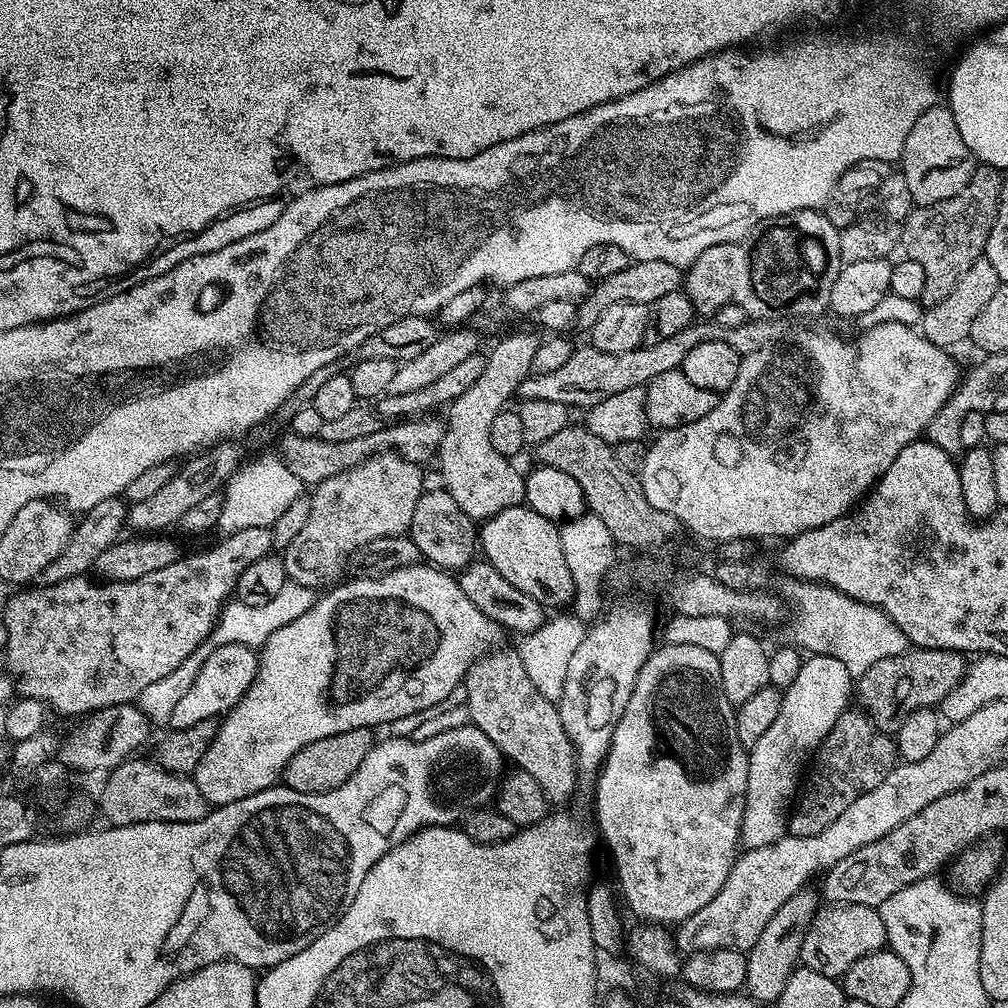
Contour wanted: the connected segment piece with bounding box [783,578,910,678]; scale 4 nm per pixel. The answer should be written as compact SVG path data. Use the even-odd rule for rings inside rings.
M795 578L787 582L783 595L790 605L790 614L792 610L792 621L788 624L788 636L792 640L789 641L805 653L838 658L838 662L850 670L852 677L858 678L866 674L874 662L908 651L910 645L906 634L898 630L881 608L844 596L829 584L814 584L810 580ZM844 604L848 607L848 620L840 621L844 616Z

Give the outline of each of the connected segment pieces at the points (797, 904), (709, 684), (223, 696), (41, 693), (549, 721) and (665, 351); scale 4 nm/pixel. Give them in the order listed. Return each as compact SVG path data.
M805 886L798 890L798 894L794 894L794 898L786 898L786 902L778 906L774 918L770 918L762 934L758 934L758 942L754 942L754 946L747 949L748 961L744 983L747 995L762 1001L765 1006L775 1005L779 1001L782 990L786 990L790 974L800 964L802 942L806 942L806 934L821 904L817 889L815 892L812 886Z
M664 642L664 643L661 643L661 645L662 645L662 646L661 646L661 648L660 648L660 645L659 645L659 647L657 647L657 648L656 648L656 649L655 649L655 651L653 651L653 653L652 653L652 655L651 655L651 656L649 656L649 658L648 658L648 661L646 661L646 662L645 662L645 664L644 664L644 665L643 665L643 666L642 666L642 670L641 670L641 671L640 671L640 673L639 673L639 674L638 674L638 678L637 678L637 679L636 679L636 681L635 681L635 682L634 682L634 692L633 692L633 693L632 693L632 694L630 694L630 702L626 702L626 710L622 710L622 718L618 718L618 726L614 726L614 734L613 734L613 735L612 735L612 741L611 741L611 742L610 742L610 746L609 746L609 747L608 747L608 753L607 753L607 754L606 754L606 758L605 758L605 759L604 759L604 762L603 762L603 765L602 765L602 767L601 767L601 769L600 769L600 771L599 771L599 773L598 773L598 775L597 775L597 776L596 776L596 777L595 777L595 780L596 780L596 779L597 779L597 780L596 780L596 824L597 824L597 825L596 825L596 824L595 824L595 827L596 827L596 828L597 828L597 829L598 829L598 836L599 836L599 839L600 839L600 840L601 840L601 841L602 841L602 844L603 844L603 847L604 847L604 844L605 844L605 846L606 846L606 847L608 847L608 848L609 848L609 850L610 850L610 851L612 851L612 864L613 864L613 866L614 866L614 867L616 867L616 880L617 880L617 882L618 882L618 883L620 883L620 892L621 892L621 893L620 893L620 892L619 892L619 895L620 895L620 896L621 896L621 897L622 897L622 900L623 900L623 896L622 896L622 895L624 895L624 900L625 900L625 902L626 902L626 903L628 903L628 908L629 908L629 910L630 910L630 911L632 911L632 912L633 912L633 914L634 914L634 915L636 915L636 916L637 916L637 917L636 917L636 918L635 918L635 919L636 919L636 920L637 920L637 921L640 921L640 922L647 922L647 923L650 923L650 924L663 924L663 925L665 925L665 926L679 926L679 925L681 925L681 924L683 924L683 923L684 923L684 920L685 920L685 919L686 919L686 918L690 918L690 917L691 917L691 916L693 916L693 915L694 915L694 914L698 914L698 910L702 910L702 906L706 906L706 902L710 902L710 898L714 898L714 894L718 894L718 890L722 890L722 886L726 886L726 878L727 878L727 877L728 877L728 875L729 875L729 874L730 874L730 870L731 870L731 869L732 869L732 867L733 867L733 866L734 866L734 862L735 862L735 861L736 861L736 857L737 857L737 855L738 855L738 849L739 849L739 848L740 848L740 847L741 847L741 843L740 843L740 831L741 831L741 830L742 830L742 818L743 818L743 817L744 817L744 811L745 811L745 810L746 810L746 778L747 778L747 777L748 777L748 752L747 752L747 751L746 751L746 749L745 749L745 748L744 748L744 747L743 747L743 746L742 746L742 742L738 742L738 730L737 730L737 729L736 729L736 713L735 713L735 711L734 711L734 706L733 706L733 704L731 704L731 703L730 703L730 702L729 702L729 701L728 701L728 699L727 699L727 698L726 698L726 694L725 694L725 693L724 693L724 687L723 687L723 686L722 686L722 674L721 674L721 673L720 673L720 657L719 657L719 655L717 655L717 653L715 653L715 652L711 652L711 651L710 651L710 650L706 650L706 649L703 649L703 648L702 648L702 646L694 646L694 645L686 645L686 644L669 644L669 643L667 643L667 642Z
M218 644L205 655L202 666L191 684L190 690L178 701L178 706L170 714L167 727L186 730L186 726L195 726L198 722L215 720L232 711L242 694L250 690L260 668L257 649L241 644Z
M262 526L237 528L220 539L224 540L218 541L213 548L208 548L205 552L196 552L193 556L185 555L170 566L162 566L162 570L154 570L154 574L145 574L142 578L97 582L95 579L83 575L66 578L57 584L24 586L13 591L16 593L5 602L4 612L2 612L2 619L6 622L6 646L2 651L8 659L7 671L13 679L19 695L41 700L53 713L61 712L64 716L76 716L75 718L83 718L115 704L131 704L139 701L142 690L146 690L146 686L150 686L150 682L158 682L158 678L166 678L166 674L170 674L172 671L178 670L178 666L182 666L186 657L201 649L200 643L211 637L212 629L216 627L220 619L220 611L224 609L224 605L229 603L230 597L235 593L238 578L242 578L242 570L246 570L246 566L258 562L258 558L269 555L273 551L271 528Z
M504 648L474 660L467 670L462 688L463 691L466 690L464 704L468 710L469 721L498 746L501 755L507 759L510 757L515 767L535 778L551 803L563 805L560 803L573 794L579 778L576 751L573 750L569 735L562 726L559 707L536 689L536 685L528 677L519 653Z
M750 318L742 322L742 326L722 326L715 322L693 322L686 330L674 334L670 338L662 338L662 342L653 344L641 343L634 350L626 350L622 354L606 354L606 350L598 350L591 346L577 347L570 358L558 370L550 374L529 375L522 382L518 396L521 401L542 400L567 404L569 409L587 410L593 408L602 398L610 398L610 394L619 394L622 390L644 388L658 374L675 372L680 369L686 354L698 346L698 342L726 342L741 357L754 354L758 350L766 350L785 339L783 320L757 320Z

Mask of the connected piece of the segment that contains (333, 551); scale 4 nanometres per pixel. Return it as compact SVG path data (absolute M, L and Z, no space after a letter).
M389 450L377 452L358 466L315 485L310 492L312 501L306 527L282 552L289 581L313 590L327 589L345 575L344 563L368 542L405 535L414 518L414 506L418 506L418 498L426 491L420 472L421 465Z

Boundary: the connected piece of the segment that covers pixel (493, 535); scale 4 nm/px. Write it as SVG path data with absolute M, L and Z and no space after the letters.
M521 506L519 508L507 508L491 518L483 521L478 532L478 544L482 549L483 559L502 574L512 585L518 586L522 594L528 594L545 609L560 610L563 604L573 603L576 595L576 577L570 574L570 566L566 566L566 554L562 550L562 538L560 537L560 524L550 518L542 518L534 509Z

